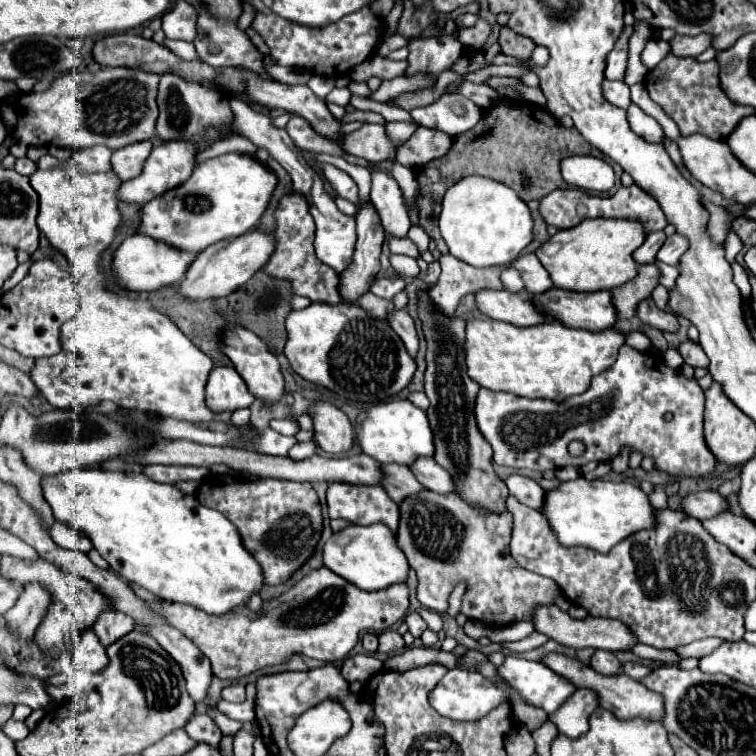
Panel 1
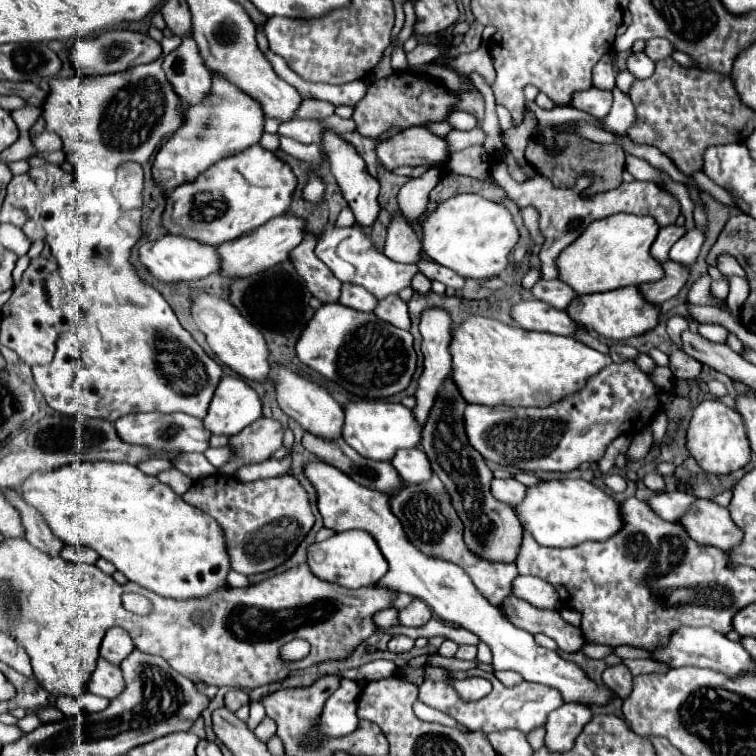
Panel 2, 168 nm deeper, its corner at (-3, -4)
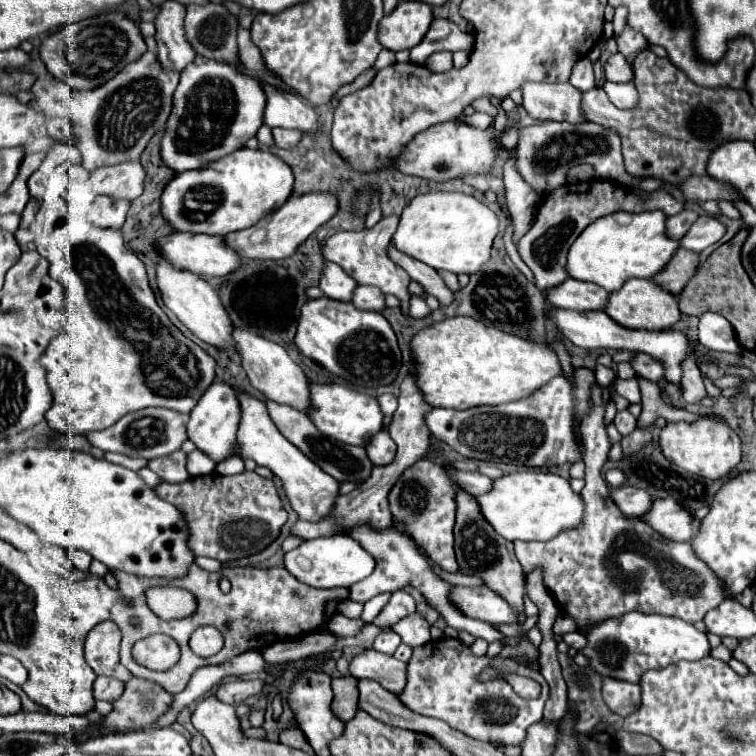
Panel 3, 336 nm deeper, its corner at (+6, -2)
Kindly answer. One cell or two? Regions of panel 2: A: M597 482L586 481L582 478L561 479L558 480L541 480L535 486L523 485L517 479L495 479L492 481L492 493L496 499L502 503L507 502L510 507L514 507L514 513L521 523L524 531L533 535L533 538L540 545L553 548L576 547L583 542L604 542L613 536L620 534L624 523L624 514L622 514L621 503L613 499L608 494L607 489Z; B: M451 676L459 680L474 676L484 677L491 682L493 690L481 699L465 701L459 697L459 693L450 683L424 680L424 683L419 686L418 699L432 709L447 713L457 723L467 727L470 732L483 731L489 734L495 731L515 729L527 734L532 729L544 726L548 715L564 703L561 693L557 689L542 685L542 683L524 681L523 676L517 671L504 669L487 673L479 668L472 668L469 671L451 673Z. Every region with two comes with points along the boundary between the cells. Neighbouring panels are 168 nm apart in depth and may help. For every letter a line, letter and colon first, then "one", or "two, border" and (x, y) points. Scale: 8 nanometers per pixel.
A: two, border (528, 487), (527, 494), (523, 500), (514, 507)
B: two, border (493, 673), (505, 686), (513, 686), (521, 680), (523, 681)

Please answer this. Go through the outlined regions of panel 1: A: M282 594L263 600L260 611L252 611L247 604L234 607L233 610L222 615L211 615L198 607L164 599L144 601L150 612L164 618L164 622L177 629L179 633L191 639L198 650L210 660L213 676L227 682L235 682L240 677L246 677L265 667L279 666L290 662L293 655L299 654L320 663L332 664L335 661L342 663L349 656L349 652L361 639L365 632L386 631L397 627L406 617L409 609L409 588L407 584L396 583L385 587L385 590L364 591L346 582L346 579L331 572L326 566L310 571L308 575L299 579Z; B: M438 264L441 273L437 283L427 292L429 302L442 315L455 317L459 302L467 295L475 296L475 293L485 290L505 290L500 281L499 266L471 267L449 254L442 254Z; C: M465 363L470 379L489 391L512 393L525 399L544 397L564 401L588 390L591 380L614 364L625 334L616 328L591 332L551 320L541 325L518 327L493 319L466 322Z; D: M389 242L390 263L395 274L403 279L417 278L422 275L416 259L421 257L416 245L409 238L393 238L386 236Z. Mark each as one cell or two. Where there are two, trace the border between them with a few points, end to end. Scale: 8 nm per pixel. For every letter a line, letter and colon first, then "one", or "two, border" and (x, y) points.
A: one
B: one
C: one
D: two, border (390, 254), (405, 254), (415, 260)

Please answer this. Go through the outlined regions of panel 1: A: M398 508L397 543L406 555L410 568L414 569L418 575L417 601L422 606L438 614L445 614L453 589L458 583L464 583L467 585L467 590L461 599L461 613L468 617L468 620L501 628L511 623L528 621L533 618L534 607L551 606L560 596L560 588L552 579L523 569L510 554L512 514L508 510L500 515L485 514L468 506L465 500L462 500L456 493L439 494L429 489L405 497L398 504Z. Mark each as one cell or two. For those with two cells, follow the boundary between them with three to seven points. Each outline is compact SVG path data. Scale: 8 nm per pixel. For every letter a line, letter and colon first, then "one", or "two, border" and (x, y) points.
A: one

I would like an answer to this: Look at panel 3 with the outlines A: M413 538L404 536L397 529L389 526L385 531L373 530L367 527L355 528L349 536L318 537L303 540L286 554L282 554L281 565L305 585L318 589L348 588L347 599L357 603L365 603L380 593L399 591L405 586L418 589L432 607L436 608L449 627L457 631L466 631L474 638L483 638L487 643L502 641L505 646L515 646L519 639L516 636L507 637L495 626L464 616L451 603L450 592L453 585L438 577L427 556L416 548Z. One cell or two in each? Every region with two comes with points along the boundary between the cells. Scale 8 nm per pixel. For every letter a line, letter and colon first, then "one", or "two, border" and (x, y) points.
A: two, border (349, 536), (352, 536), (374, 559), (375, 566), (367, 576), (348, 588)

